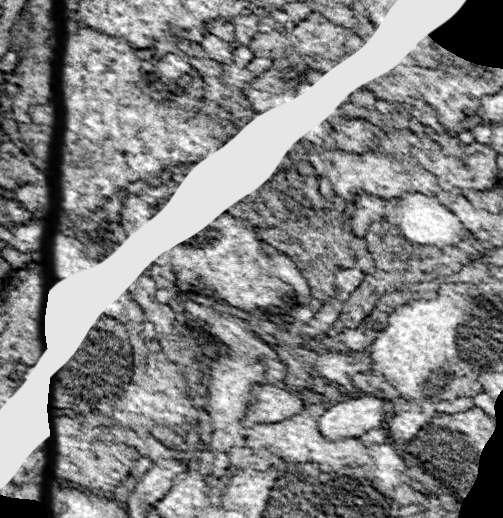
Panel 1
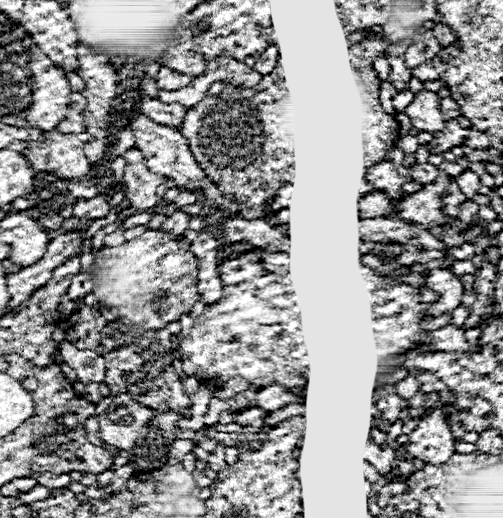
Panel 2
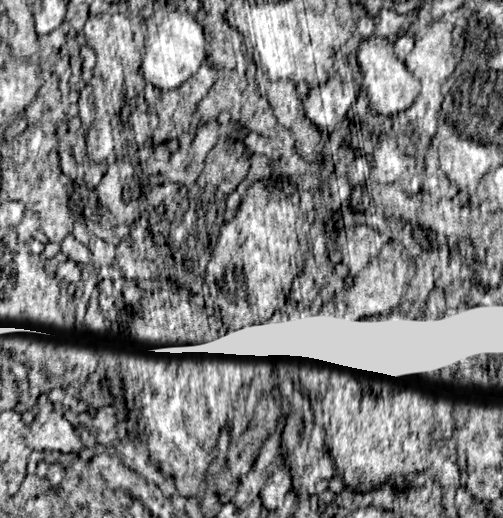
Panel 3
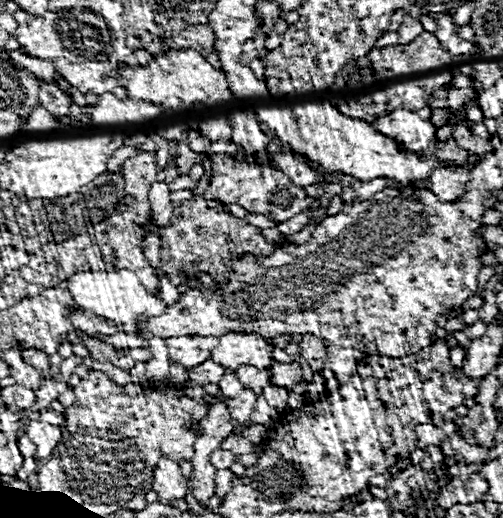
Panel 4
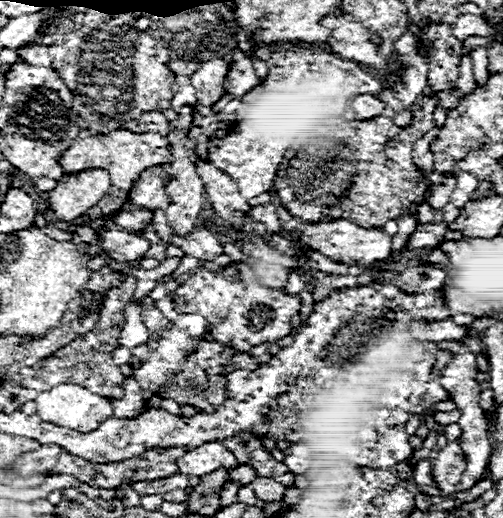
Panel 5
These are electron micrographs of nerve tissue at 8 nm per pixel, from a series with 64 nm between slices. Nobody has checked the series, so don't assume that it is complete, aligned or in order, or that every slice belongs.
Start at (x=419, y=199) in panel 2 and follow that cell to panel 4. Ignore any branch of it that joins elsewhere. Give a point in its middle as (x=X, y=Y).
(x=447, y=184)

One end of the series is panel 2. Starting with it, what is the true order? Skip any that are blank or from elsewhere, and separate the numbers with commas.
2, 3, 1, 5, 4

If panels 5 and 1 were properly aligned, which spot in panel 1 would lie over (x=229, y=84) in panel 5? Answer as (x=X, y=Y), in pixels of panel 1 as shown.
(x=163, y=486)

